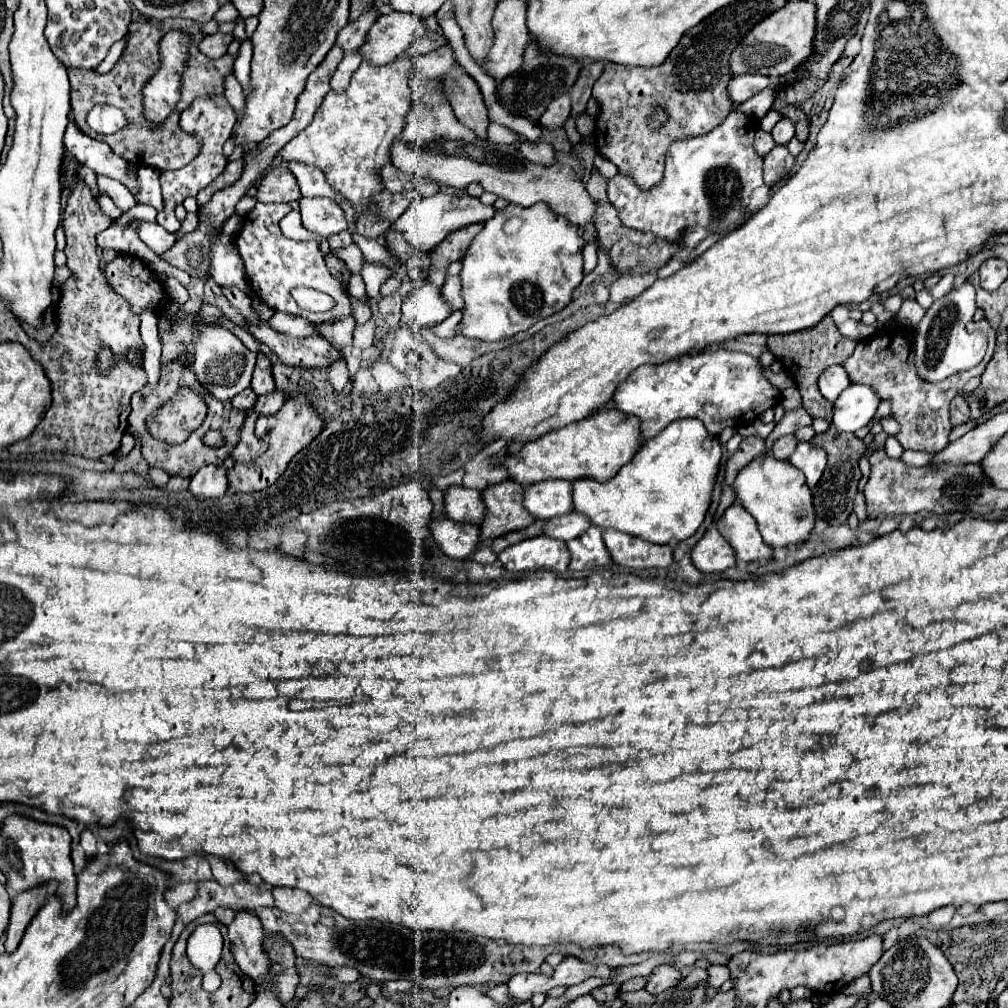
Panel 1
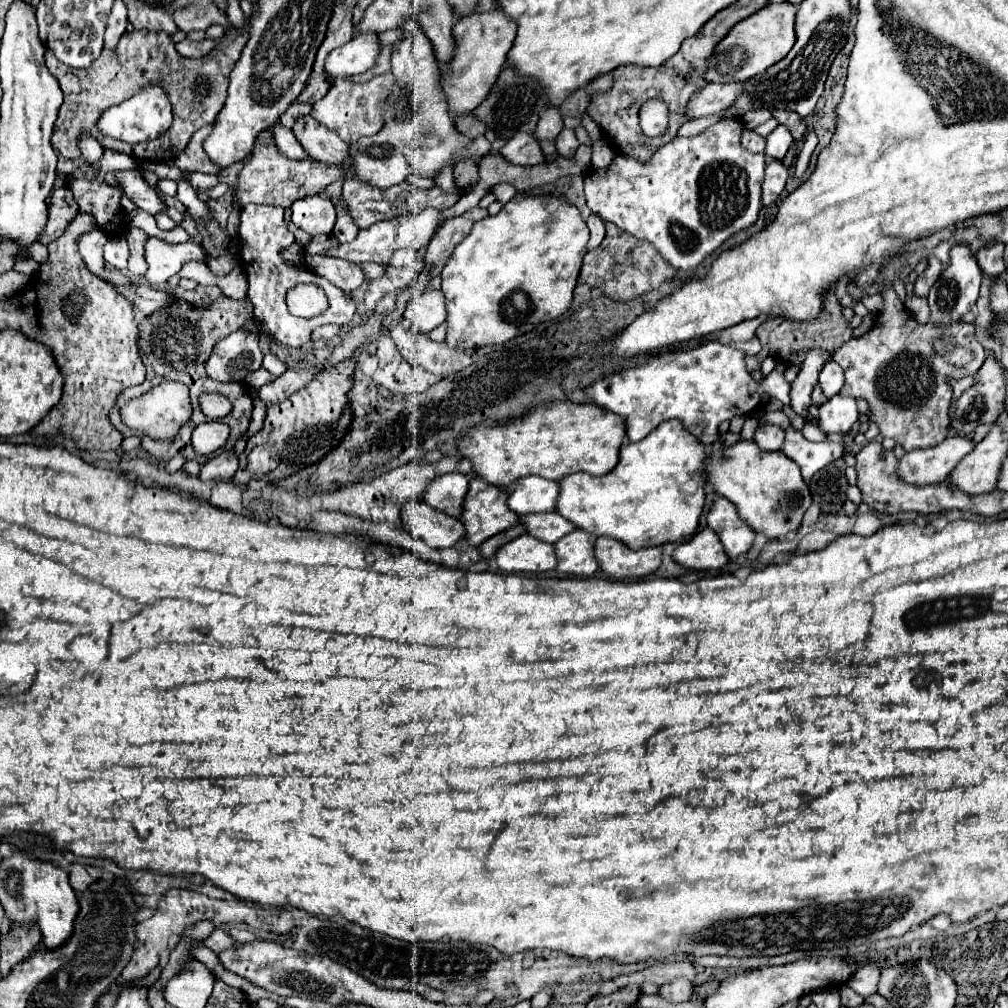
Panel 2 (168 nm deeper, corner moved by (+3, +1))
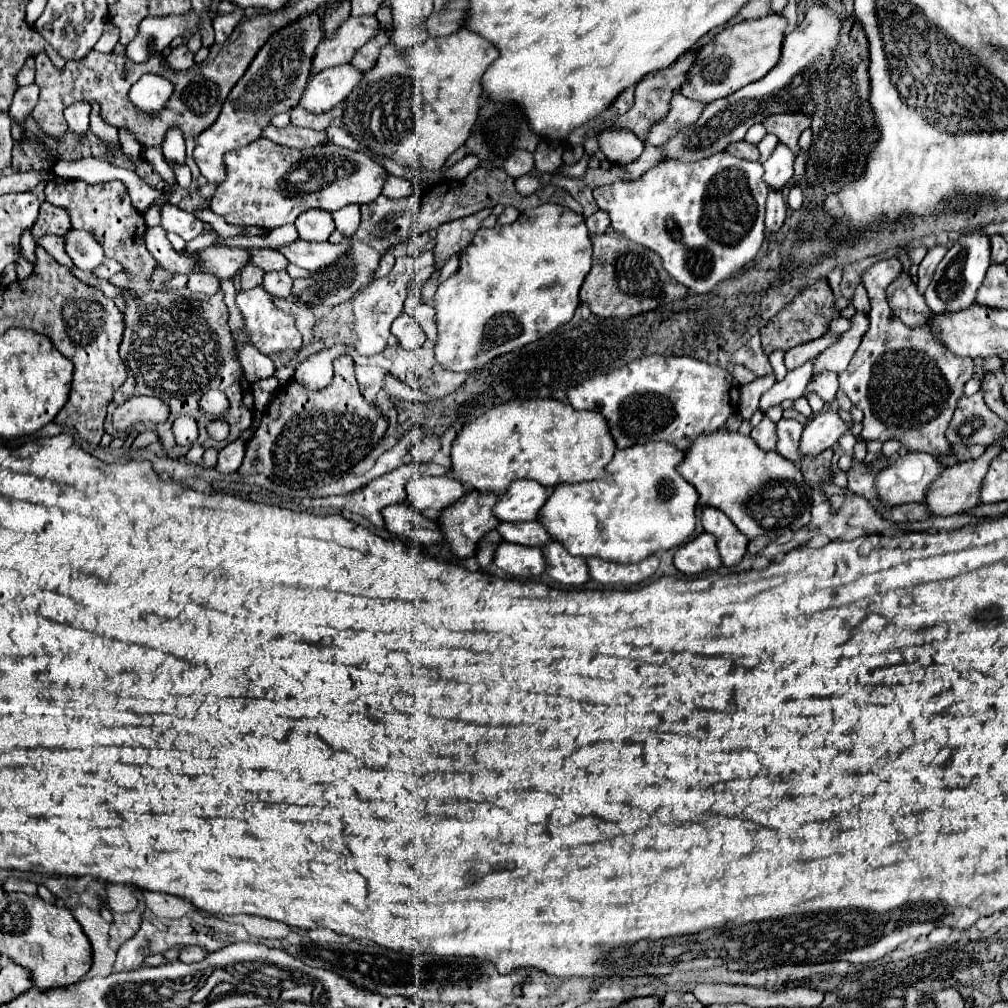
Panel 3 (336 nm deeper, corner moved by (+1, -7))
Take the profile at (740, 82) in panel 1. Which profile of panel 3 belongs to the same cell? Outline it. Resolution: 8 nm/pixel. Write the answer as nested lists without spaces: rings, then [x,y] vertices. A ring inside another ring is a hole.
[[[676,93],[670,101],[670,111],[668,115],[654,123],[650,129],[648,129],[648,135],[646,135],[646,145],[662,145],[664,141],[668,141],[670,137],[674,137],[682,127],[686,125],[692,125],[702,109],[706,105],[700,103],[700,101],[692,101],[692,99],[686,99],[682,93]]]

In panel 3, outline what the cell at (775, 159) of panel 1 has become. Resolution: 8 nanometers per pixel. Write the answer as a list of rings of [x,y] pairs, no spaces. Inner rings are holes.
[[[770,193],[766,201],[766,229],[770,233],[778,233],[786,219],[786,201],[782,193]]]

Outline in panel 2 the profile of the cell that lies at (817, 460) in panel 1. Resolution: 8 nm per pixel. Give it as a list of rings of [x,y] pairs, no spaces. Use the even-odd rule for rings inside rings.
[[[788,429],[786,441],[782,445],[782,453],[788,455],[794,463],[798,463],[798,467],[802,469],[804,481],[810,481],[814,473],[818,473],[822,467],[838,459],[844,453],[844,449],[840,443],[832,443],[832,441],[812,443],[804,439],[800,431]]]

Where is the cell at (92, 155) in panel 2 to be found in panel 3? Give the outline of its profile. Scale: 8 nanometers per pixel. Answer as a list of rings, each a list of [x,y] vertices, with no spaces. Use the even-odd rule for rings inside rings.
[[[76,101],[72,103],[66,111],[64,111],[64,117],[68,121],[68,127],[74,131],[74,133],[84,133],[90,129],[88,125],[88,115],[90,115],[90,105],[86,101]]]

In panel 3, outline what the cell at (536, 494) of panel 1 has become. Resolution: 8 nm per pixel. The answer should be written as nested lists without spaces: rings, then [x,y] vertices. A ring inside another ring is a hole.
[[[516,479],[508,485],[506,493],[498,497],[494,505],[494,515],[500,521],[534,521],[542,505],[548,499],[546,487],[530,479]]]

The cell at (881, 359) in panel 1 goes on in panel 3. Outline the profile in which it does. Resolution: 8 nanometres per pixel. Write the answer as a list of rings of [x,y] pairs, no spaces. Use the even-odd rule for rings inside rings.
[[[896,257],[876,261],[870,265],[864,275],[862,283],[870,297],[870,327],[850,361],[848,369],[840,375],[840,389],[846,391],[850,401],[864,411],[864,429],[860,437],[864,441],[888,441],[896,439],[900,441],[908,451],[922,451],[934,457],[946,457],[952,453],[952,445],[944,437],[944,431],[952,419],[952,413],[956,409],[958,399],[964,395],[966,381],[974,375],[974,361],[968,357],[956,357],[950,353],[928,327],[906,327],[888,307],[886,303],[886,287],[900,275],[902,263]]]

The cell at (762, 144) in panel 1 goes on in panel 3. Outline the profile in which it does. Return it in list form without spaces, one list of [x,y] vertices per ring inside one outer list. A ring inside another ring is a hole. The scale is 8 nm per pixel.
[[[738,141],[738,143],[730,143],[726,147],[726,151],[734,157],[740,157],[740,159],[746,159],[746,161],[756,161],[758,159],[758,149],[756,145],[750,145],[746,141]]]

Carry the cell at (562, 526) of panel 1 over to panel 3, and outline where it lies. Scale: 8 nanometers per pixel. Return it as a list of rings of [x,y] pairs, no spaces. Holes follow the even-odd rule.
[[[528,521],[528,523],[500,523],[496,531],[502,535],[504,541],[508,543],[518,543],[518,545],[544,545],[550,541],[550,535],[546,533],[544,525],[538,521]]]

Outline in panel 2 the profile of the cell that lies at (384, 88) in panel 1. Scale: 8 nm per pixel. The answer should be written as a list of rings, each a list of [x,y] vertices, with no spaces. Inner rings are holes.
[[[392,73],[376,75],[364,83],[354,83],[350,77],[338,77],[332,81],[332,87],[328,89],[328,93],[314,103],[310,115],[318,123],[326,125],[328,131],[334,131],[348,145],[356,143],[360,137],[376,135],[384,127],[384,119],[390,115],[388,109],[392,109],[388,97],[392,95],[394,85],[396,85],[396,79]]]

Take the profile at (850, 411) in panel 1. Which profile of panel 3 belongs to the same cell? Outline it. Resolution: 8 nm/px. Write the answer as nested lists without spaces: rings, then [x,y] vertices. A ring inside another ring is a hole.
[[[820,413],[810,419],[810,423],[804,427],[800,435],[800,445],[798,453],[802,457],[808,455],[818,455],[824,449],[830,449],[838,443],[840,435],[848,429],[848,425],[840,419],[838,413]]]

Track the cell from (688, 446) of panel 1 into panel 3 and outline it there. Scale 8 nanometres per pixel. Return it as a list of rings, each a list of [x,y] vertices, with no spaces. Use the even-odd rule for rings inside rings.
[[[644,443],[618,449],[606,465],[608,481],[556,485],[538,521],[550,537],[574,557],[604,557],[616,563],[636,563],[684,543],[694,531],[696,489],[676,471],[684,453],[672,443]],[[602,553],[602,555],[584,555]]]

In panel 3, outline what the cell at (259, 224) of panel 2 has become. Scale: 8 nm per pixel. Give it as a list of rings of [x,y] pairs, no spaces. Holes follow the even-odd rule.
[[[262,287],[250,289],[250,291],[242,291],[236,297],[236,305],[240,309],[240,315],[244,319],[244,345],[254,345],[260,353],[270,355],[270,353],[280,353],[286,349],[300,349],[302,345],[302,337],[300,331],[294,325],[294,317],[280,311],[274,303],[272,303],[272,295],[268,295]]]

